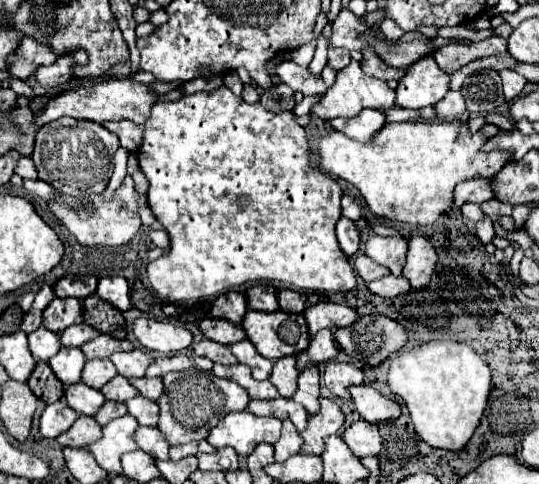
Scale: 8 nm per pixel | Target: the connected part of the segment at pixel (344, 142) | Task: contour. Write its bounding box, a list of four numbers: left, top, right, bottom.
[320,120,512,224]

